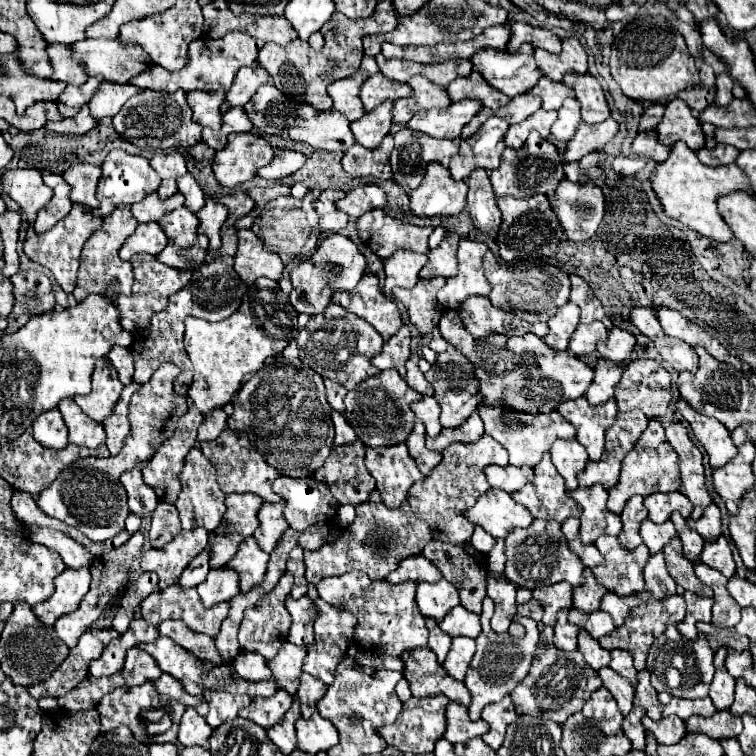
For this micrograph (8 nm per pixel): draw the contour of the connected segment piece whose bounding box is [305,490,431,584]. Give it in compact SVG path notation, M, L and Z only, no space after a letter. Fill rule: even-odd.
M373 490L369 500L357 508L357 516L353 524L345 528L337 540L329 542L317 552L305 552L307 580L317 584L325 576L345 574L351 570L365 572L373 580L383 580L387 578L387 574L391 574L399 566L401 560L421 554L429 540L431 540L431 534L427 524L417 520L407 504L403 504L397 510L391 510L381 502L379 492Z

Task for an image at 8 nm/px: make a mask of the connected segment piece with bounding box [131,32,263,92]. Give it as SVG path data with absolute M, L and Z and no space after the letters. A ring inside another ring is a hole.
M229 32L227 36L219 40L207 40L199 38L193 40L189 46L189 62L181 72L169 72L161 66L151 66L143 74L139 74L131 84L139 88L151 88L158 92L175 92L181 90L193 92L193 90L205 90L205 92L215 92L219 88L229 90L233 84L233 78L241 66L251 66L257 60L257 52L263 46L261 40L255 40L253 36L247 36L245 32Z

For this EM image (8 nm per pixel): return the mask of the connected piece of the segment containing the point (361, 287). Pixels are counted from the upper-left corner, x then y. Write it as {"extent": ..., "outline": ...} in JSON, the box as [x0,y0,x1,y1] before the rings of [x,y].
{"extent":[333,272,401,340],"outline":[[[367,272],[355,290],[335,292],[333,302],[341,304],[347,312],[367,320],[385,340],[389,340],[401,326],[401,312],[395,302],[379,290],[379,278]]]}

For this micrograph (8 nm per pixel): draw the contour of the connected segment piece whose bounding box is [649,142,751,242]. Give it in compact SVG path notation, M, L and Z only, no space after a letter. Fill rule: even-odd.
M675 142L671 146L669 158L655 166L649 182L667 216L679 220L681 224L697 230L699 234L703 234L707 238L717 240L717 242L729 242L733 238L733 234L727 228L727 224L723 222L723 218L719 216L715 198L719 198L727 192L735 192L735 190L751 192L751 184L747 184L747 176L743 176L743 172L739 172L739 168L735 168L735 164L709 168L709 166L701 164L697 154L691 148L687 148L687 144L683 144L683 142Z

